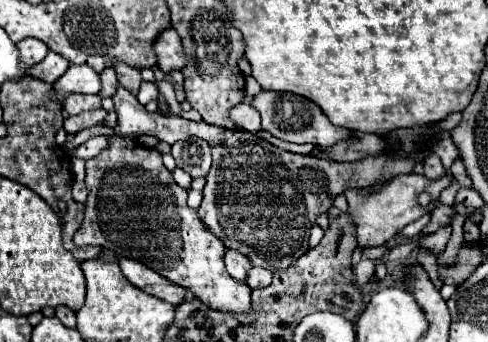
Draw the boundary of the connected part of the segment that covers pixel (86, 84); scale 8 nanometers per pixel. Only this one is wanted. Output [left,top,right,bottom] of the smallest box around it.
[53,65,101,101]

